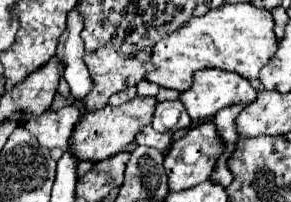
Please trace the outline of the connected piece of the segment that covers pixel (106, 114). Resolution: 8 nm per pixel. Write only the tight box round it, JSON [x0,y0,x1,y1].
[70,98,158,162]

